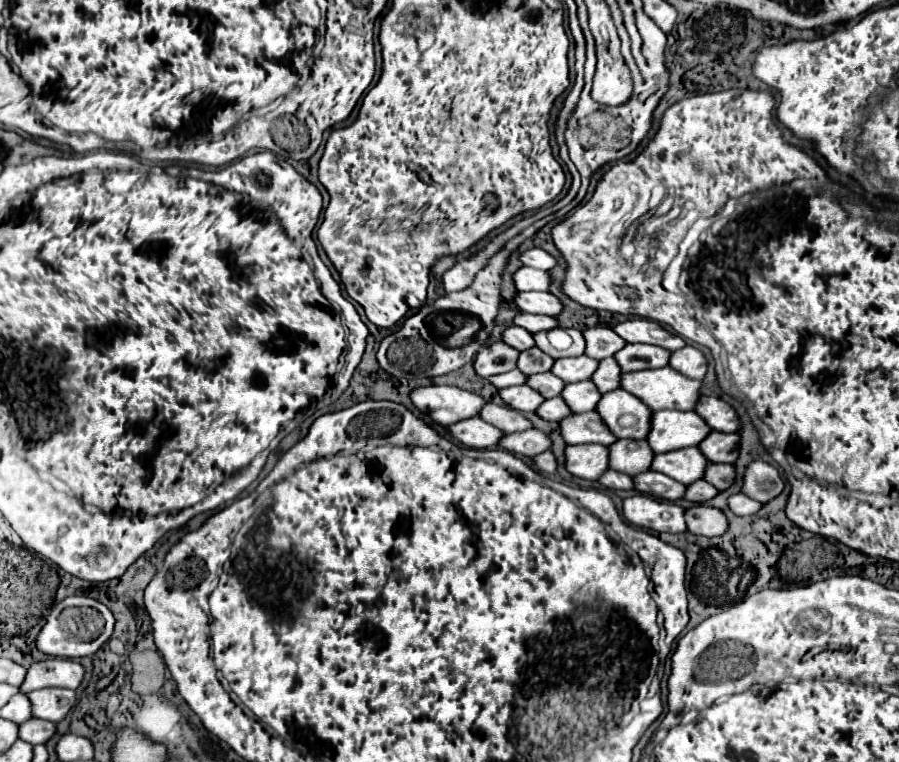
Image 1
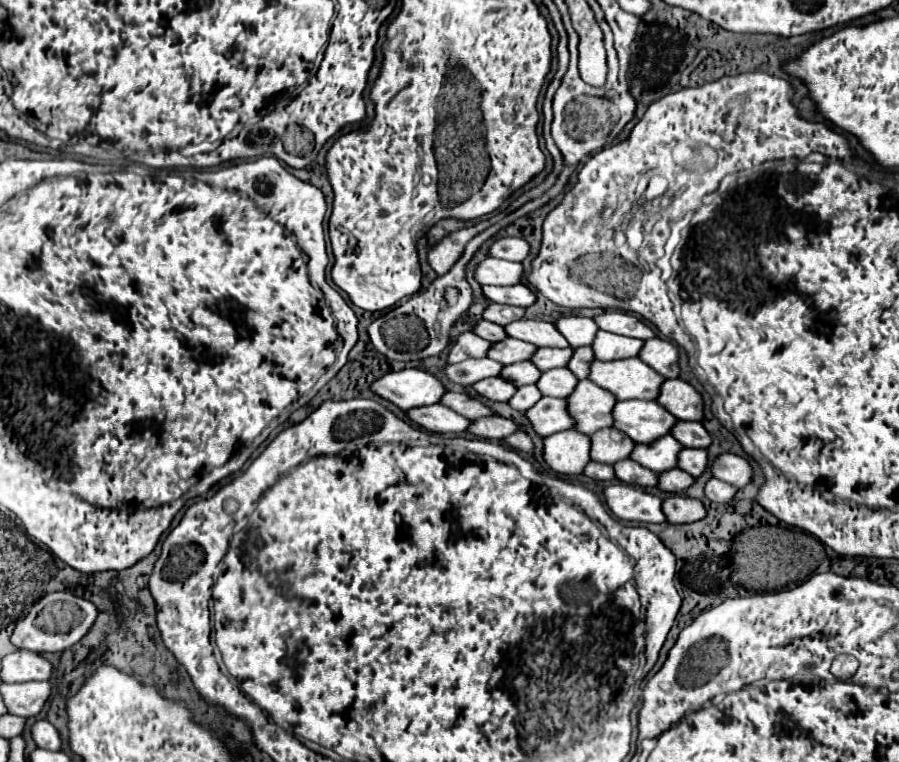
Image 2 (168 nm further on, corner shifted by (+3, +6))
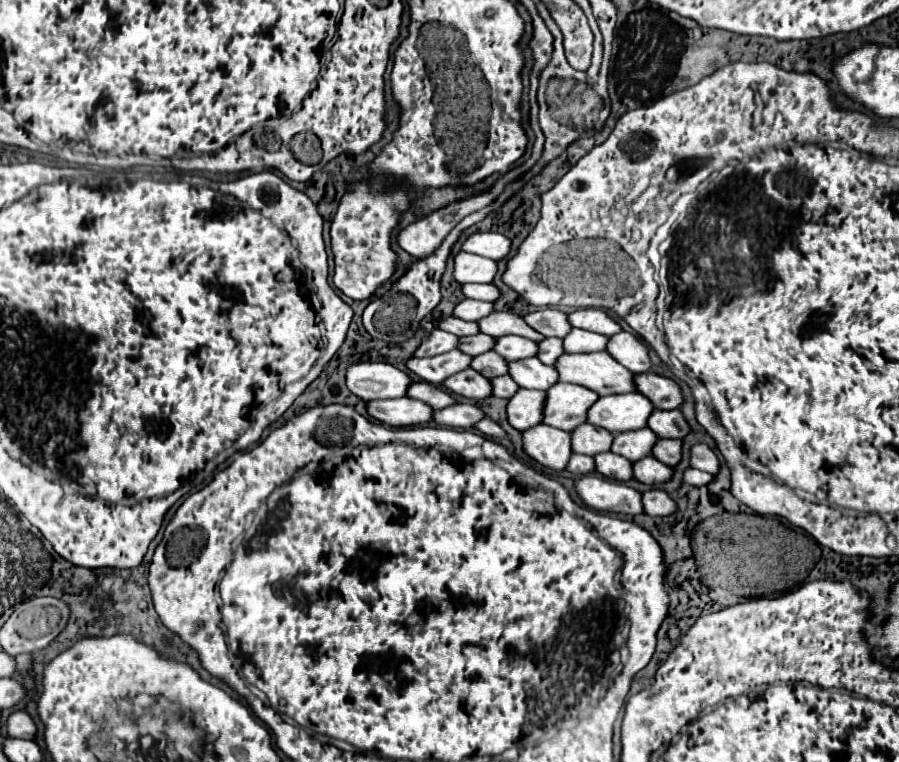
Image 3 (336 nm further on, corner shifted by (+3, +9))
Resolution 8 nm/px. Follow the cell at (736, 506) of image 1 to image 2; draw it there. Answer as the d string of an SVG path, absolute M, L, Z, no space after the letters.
M709 479L709 483L705 485L705 495L715 503L729 503L737 495L737 487L719 479Z

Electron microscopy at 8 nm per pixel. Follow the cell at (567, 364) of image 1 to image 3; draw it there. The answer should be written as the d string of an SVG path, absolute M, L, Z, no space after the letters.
M499 336L495 338L493 352L505 356L505 360L521 360L537 354L537 344L521 336Z

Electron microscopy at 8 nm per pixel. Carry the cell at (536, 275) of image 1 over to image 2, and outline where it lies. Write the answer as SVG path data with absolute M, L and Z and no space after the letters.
M485 259L475 269L475 279L481 285L517 285L523 279L523 265L503 259Z

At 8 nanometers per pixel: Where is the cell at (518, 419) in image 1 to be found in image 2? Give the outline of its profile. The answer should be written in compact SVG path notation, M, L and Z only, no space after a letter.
M447 393L441 401L443 405L451 407L453 411L469 417L469 419L483 419L483 417L493 417L495 411L489 409L485 403L481 403L479 399L469 397L467 393Z

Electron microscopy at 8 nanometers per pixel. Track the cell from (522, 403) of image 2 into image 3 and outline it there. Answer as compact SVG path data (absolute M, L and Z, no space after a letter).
M497 376L497 378L491 378L489 380L493 384L493 396L497 398L511 398L519 386L511 380L511 376Z

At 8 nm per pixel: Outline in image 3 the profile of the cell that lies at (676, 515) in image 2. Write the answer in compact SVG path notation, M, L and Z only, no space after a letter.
M659 488L643 492L643 508L649 516L669 516L677 510L671 496Z

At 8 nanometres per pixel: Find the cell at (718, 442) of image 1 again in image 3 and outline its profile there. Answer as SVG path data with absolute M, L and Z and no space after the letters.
M653 410L649 416L649 428L659 438L683 438L689 434L689 424L679 410Z

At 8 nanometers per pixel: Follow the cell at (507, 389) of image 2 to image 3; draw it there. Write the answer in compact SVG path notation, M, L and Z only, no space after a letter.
M471 368L449 376L447 380L443 380L443 386L453 394L459 394L465 398L475 398L475 400L487 398L491 394L489 380Z

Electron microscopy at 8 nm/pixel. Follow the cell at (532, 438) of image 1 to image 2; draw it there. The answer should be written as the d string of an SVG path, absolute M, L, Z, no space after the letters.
M505 417L477 419L469 427L469 433L477 435L481 439L493 439L493 441L503 441L505 437L509 437L517 431L519 431L519 425L513 423L511 419L505 419Z

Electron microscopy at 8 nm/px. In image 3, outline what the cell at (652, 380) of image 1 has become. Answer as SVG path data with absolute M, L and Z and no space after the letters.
M607 352L565 354L561 360L557 360L555 370L559 374L559 382L591 388L599 396L635 392L633 374Z

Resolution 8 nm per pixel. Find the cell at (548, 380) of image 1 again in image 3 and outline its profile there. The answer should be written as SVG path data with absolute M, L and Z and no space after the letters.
M483 352L481 356L473 358L471 368L481 372L485 378L495 378L507 374L507 360L495 352Z

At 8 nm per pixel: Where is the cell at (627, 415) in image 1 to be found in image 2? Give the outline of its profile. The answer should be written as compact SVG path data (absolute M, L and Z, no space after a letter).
M585 379L585 381L579 381L573 395L569 395L569 411L571 415L577 419L577 431L585 433L585 435L593 435L595 431L599 429L605 429L605 427L613 427L613 407L617 403L617 399L613 399L613 395L609 395L609 391L605 391L603 387L595 387L593 381Z

